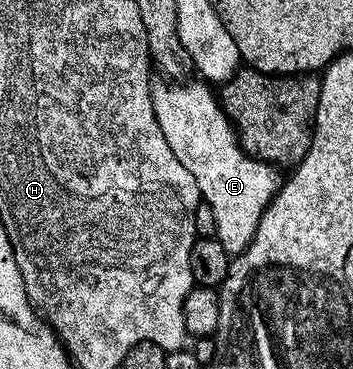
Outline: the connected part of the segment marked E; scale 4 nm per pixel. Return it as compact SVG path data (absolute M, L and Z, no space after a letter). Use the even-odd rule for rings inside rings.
M189 80L184 84L160 81L152 83L159 128L163 128L163 136L167 136L167 144L171 144L171 152L175 152L179 164L195 176L202 199L215 212L215 237L231 256L242 254L251 244L270 200L281 189L283 178L277 175L278 167L245 153L218 95L212 94L204 81Z

